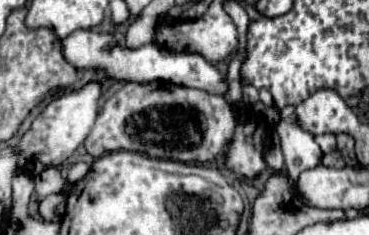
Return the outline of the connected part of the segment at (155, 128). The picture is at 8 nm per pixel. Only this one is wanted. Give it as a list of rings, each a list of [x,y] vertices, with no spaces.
[[[169,82],[123,84],[97,114],[95,126],[85,138],[85,150],[99,158],[115,150],[145,152],[151,158],[179,162],[209,162],[225,150],[233,138],[237,120],[233,108],[219,96]]]

